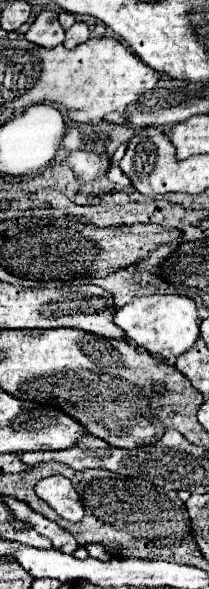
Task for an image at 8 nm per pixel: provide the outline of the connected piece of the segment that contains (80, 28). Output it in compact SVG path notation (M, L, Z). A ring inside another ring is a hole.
M76 22L76 24L74 24L70 30L66 30L64 48L68 48L68 50L76 48L78 44L82 44L82 42L86 42L86 40L88 40L88 34L90 34L88 26L86 26L84 22Z

